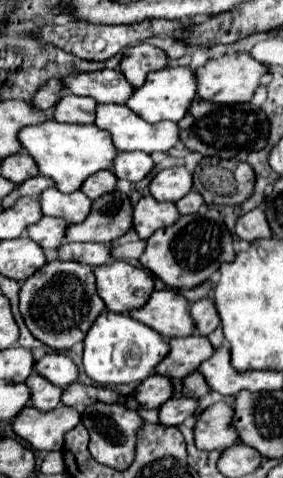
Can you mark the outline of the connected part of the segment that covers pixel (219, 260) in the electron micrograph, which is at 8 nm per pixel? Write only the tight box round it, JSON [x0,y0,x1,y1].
[139,208,235,290]

